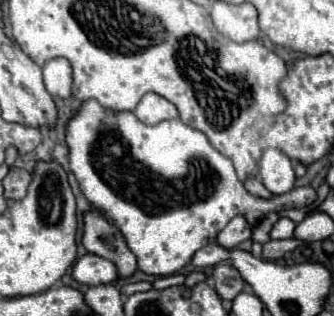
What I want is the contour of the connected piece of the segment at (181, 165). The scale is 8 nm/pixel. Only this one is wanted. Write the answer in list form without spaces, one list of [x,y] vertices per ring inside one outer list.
[[[91,98],[81,102],[81,108],[67,122],[65,138],[69,146],[69,168],[75,174],[81,192],[95,210],[119,228],[129,250],[137,256],[137,268],[153,276],[181,272],[191,262],[193,254],[205,244],[213,244],[217,234],[237,214],[245,216],[249,222],[257,222],[269,212],[303,208],[317,198],[311,186],[293,188],[269,200],[249,194],[239,182],[233,162],[217,152],[203,132],[183,124],[179,118],[147,126],[137,120],[133,112],[115,112]]]

